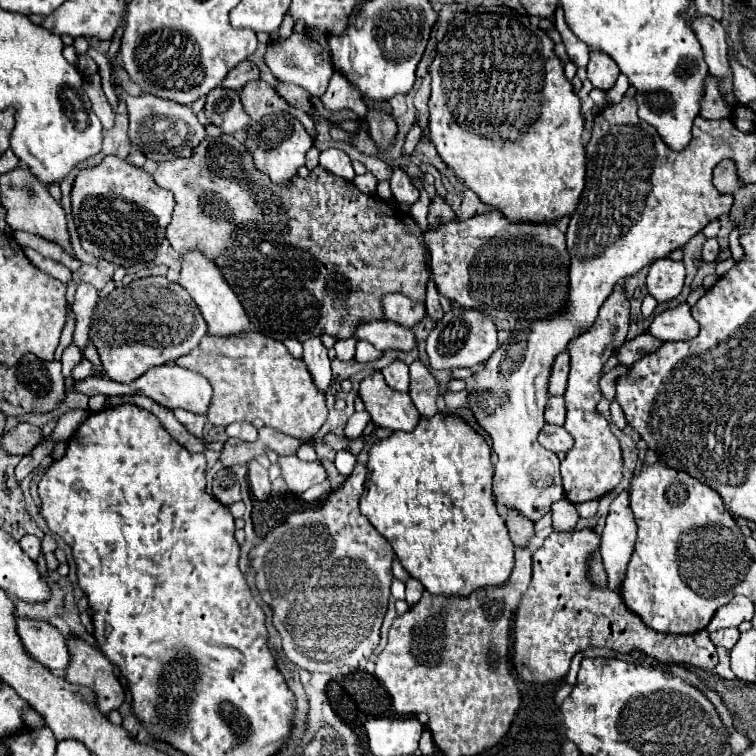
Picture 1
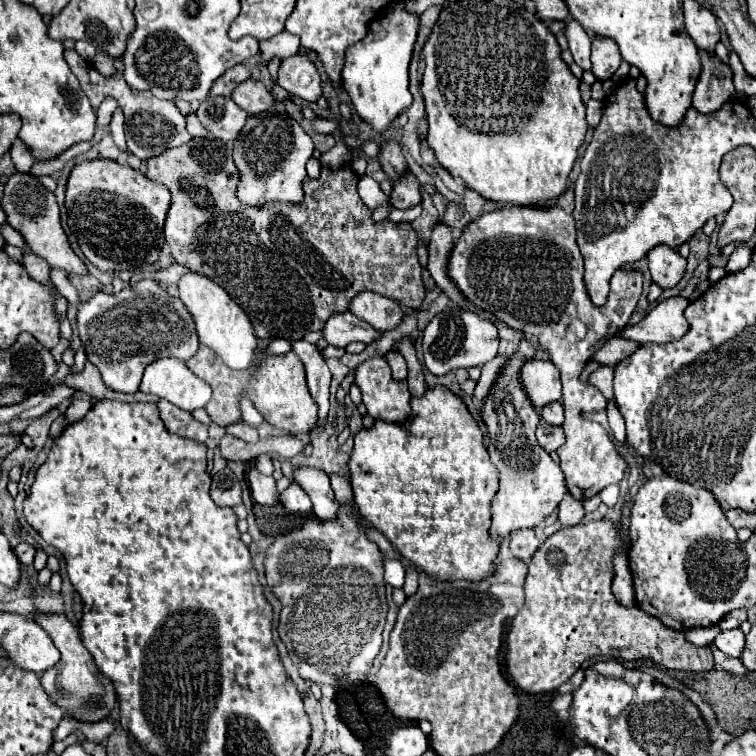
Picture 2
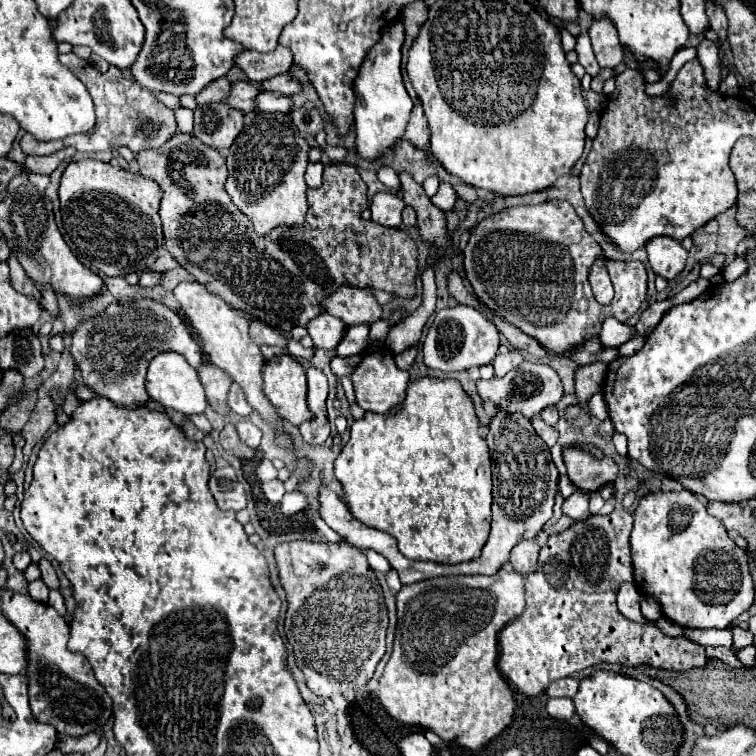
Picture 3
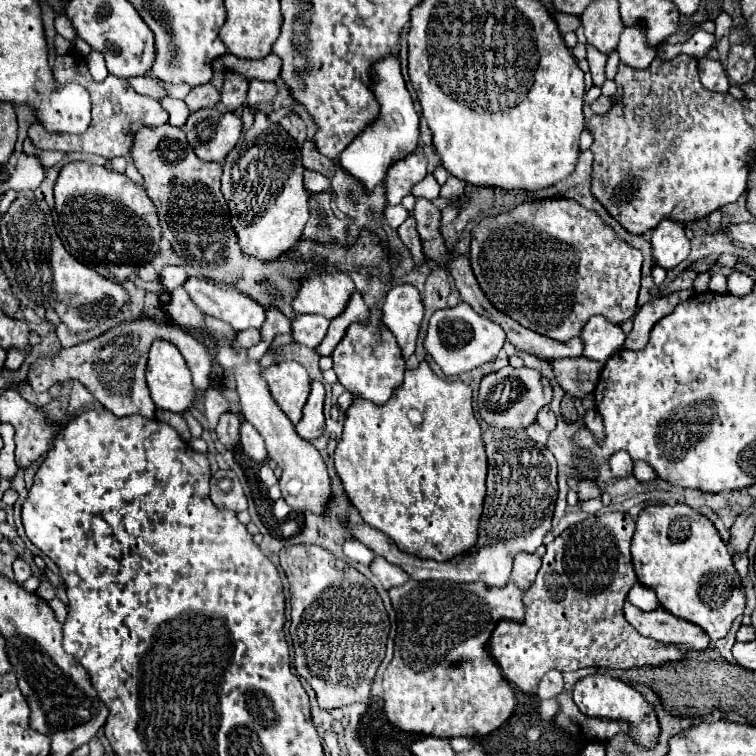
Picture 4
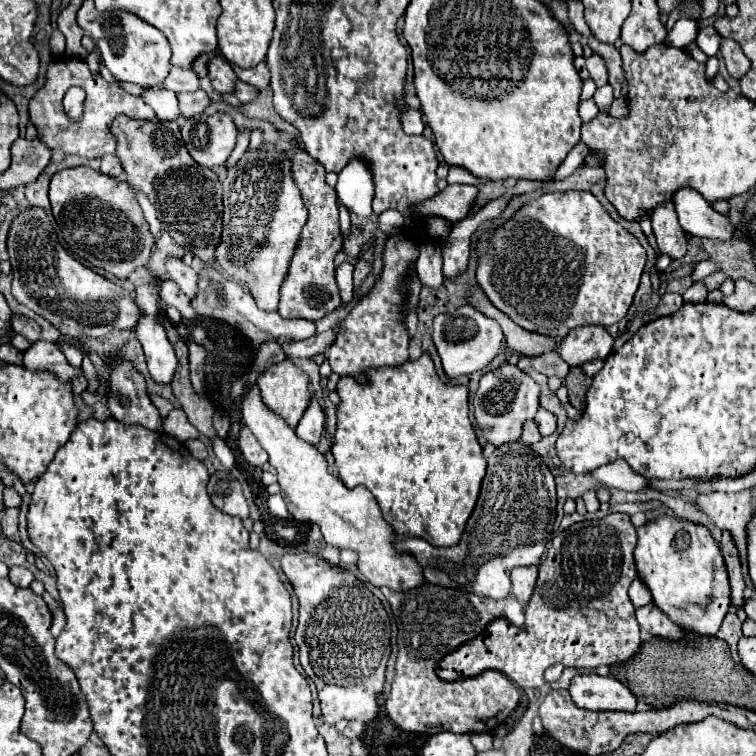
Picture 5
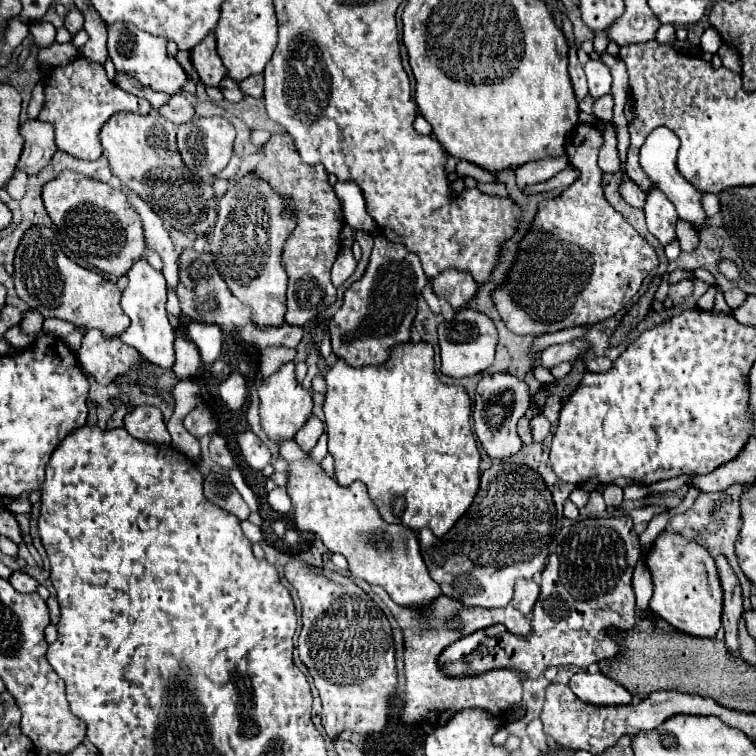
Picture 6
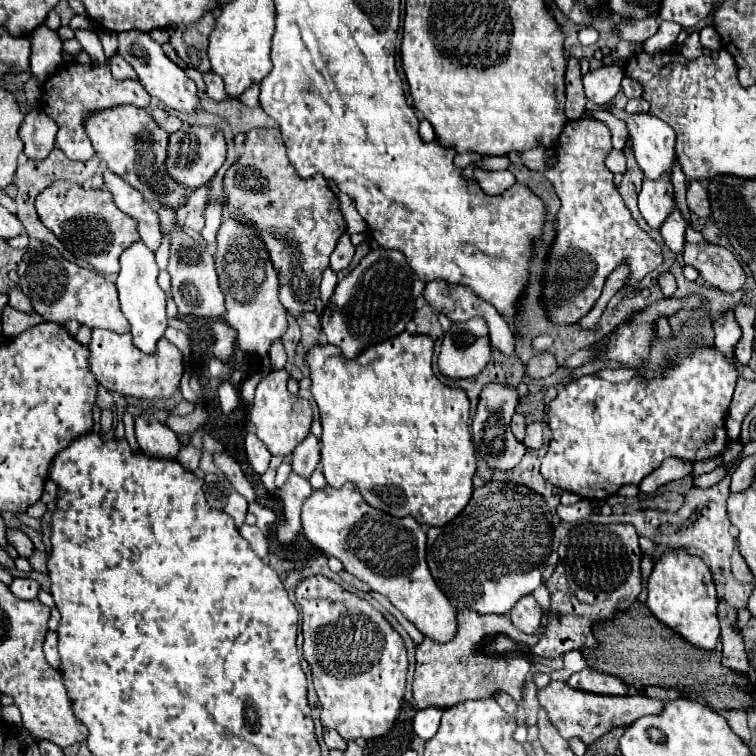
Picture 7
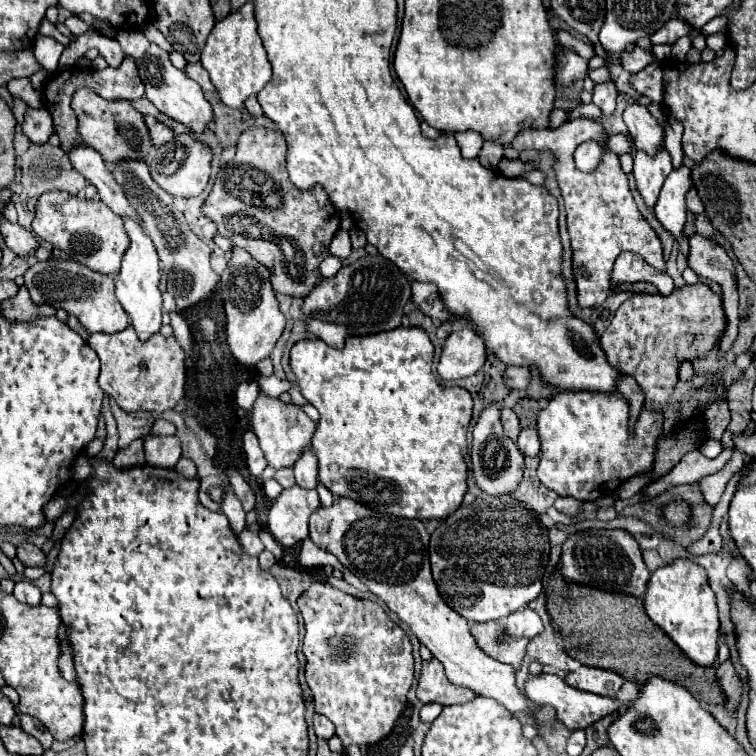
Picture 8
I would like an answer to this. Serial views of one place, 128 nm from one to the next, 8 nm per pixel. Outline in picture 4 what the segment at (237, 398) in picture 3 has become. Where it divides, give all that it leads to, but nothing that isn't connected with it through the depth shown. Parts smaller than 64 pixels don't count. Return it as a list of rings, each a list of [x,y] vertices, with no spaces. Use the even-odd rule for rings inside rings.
[[[212,388],[206,390],[206,398],[204,398],[204,418],[208,420],[210,430],[216,428],[218,416],[220,416],[222,412],[226,412],[226,410],[228,410],[228,402],[224,400],[222,392],[212,390]]]

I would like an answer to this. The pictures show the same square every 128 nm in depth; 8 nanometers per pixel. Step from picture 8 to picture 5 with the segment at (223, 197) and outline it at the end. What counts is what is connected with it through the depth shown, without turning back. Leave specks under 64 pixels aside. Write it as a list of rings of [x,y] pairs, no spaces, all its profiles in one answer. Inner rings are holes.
[[[294,140],[290,142],[288,156],[292,160],[292,168],[290,168],[292,180],[302,192],[304,204],[308,208],[308,222],[302,228],[302,236],[294,250],[288,278],[284,280],[280,290],[282,298],[280,298],[278,314],[286,320],[292,320],[292,318],[318,320],[342,304],[340,292],[334,280],[334,268],[336,268],[334,258],[342,250],[342,234],[338,228],[338,200],[336,200],[334,188],[328,186],[324,180],[326,176],[324,166],[312,160]]]

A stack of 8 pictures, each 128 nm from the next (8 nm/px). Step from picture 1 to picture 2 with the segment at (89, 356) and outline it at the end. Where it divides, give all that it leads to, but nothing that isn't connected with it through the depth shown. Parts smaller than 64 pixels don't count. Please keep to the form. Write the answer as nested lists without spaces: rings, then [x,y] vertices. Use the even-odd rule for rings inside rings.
[[[86,362],[86,368],[74,376],[66,376],[62,382],[58,384],[64,384],[64,386],[72,386],[76,390],[82,390],[86,394],[90,394],[92,398],[114,398],[114,400],[120,400],[120,402],[128,402],[126,394],[120,394],[120,392],[112,392],[110,388],[104,386],[104,382],[100,380],[100,372],[90,362]]]

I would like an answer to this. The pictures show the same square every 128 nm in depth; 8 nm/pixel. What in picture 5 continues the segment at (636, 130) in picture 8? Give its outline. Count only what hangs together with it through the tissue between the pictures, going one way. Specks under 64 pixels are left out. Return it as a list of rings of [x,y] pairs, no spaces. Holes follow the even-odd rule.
[[[694,188],[676,190],[676,194],[672,196],[672,202],[676,206],[680,226],[688,234],[718,238],[718,240],[726,240],[732,236],[734,228],[730,220],[718,214]]]

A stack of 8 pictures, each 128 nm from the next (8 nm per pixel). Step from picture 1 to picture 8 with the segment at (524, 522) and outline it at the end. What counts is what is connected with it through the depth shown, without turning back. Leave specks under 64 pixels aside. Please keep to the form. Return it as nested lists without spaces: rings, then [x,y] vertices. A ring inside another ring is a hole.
[[[520,608],[506,618],[506,632],[512,638],[534,638],[544,630],[540,616],[530,608]]]

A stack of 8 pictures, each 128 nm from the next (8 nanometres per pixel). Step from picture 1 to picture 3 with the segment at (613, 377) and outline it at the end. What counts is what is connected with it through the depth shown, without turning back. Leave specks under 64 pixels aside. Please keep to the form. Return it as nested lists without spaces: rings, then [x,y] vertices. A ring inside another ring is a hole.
[[[594,362],[576,368],[574,382],[576,382],[576,398],[580,404],[588,402],[596,392],[602,390],[602,382],[606,376],[606,364],[604,362]]]

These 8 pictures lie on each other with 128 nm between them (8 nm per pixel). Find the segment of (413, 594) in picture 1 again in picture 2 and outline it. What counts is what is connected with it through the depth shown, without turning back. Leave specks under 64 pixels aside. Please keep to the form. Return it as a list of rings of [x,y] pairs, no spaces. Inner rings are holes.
[[[406,564],[406,580],[404,580],[404,592],[410,596],[418,588],[418,570],[412,564]]]

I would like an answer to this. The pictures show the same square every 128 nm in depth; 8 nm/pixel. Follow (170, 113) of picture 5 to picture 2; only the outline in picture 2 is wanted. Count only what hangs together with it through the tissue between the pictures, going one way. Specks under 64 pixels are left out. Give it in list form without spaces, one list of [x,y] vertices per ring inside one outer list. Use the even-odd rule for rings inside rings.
[[[190,112],[190,114],[186,116],[186,130],[188,130],[193,137],[206,137],[206,132],[204,132],[204,128],[202,128],[202,124],[198,122],[198,118],[196,118],[194,112]]]

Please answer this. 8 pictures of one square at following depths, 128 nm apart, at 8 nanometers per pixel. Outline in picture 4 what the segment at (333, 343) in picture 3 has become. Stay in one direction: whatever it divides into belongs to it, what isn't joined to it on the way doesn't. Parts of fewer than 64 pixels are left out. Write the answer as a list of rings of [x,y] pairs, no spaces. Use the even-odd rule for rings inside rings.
[[[304,314],[292,320],[292,338],[294,344],[298,346],[308,346],[308,348],[318,346],[326,336],[326,330],[328,330],[328,320],[324,316]]]

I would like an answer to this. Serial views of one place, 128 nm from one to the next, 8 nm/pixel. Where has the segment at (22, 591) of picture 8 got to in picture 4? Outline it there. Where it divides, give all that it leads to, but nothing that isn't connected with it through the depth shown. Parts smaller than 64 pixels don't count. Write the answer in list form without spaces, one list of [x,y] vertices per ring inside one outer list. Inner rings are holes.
[[[16,560],[16,562],[14,562],[14,580],[16,580],[18,584],[24,584],[30,576],[32,576],[30,566],[28,566],[24,560]]]

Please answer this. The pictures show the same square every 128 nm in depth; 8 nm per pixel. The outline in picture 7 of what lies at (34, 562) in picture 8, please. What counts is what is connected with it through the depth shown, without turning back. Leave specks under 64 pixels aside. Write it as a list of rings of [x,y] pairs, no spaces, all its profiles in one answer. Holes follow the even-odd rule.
[[[8,530],[8,542],[16,548],[18,556],[22,556],[22,558],[30,558],[34,554],[32,540],[20,530]]]

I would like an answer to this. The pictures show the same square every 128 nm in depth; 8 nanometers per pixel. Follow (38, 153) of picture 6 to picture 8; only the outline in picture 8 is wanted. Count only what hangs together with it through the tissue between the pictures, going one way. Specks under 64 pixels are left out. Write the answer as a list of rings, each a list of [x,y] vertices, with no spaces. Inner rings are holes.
[[[28,108],[22,124],[22,132],[36,144],[48,142],[48,138],[54,134],[52,116],[46,108]]]

